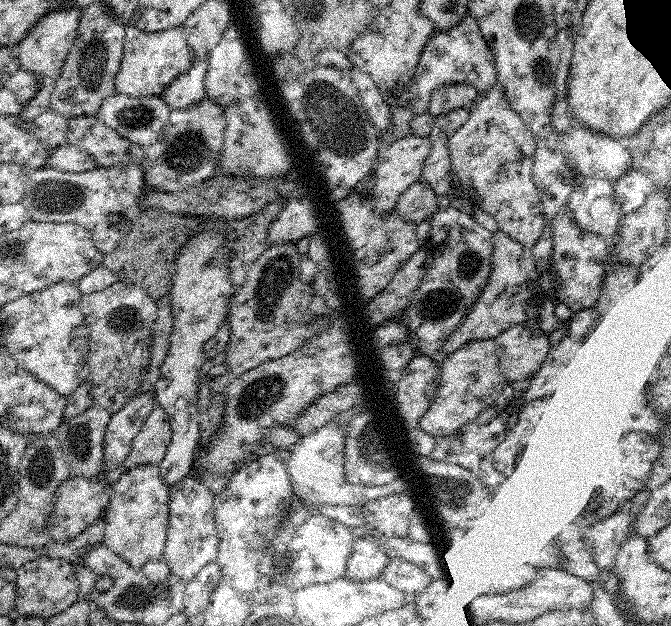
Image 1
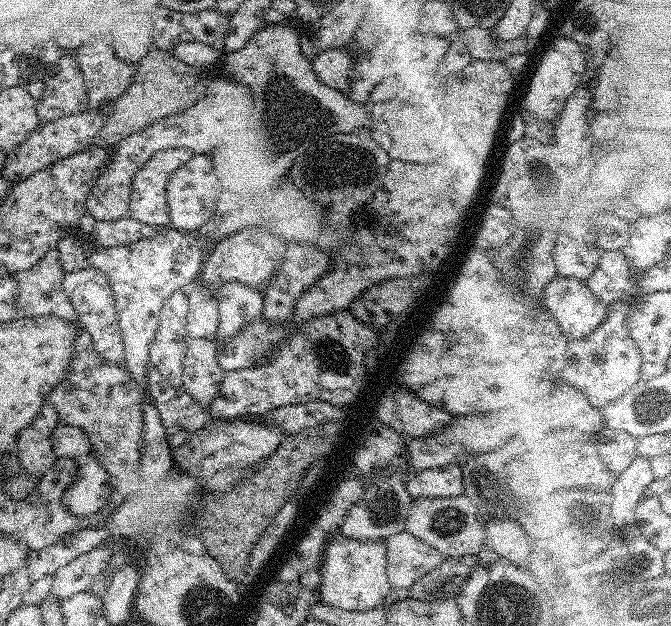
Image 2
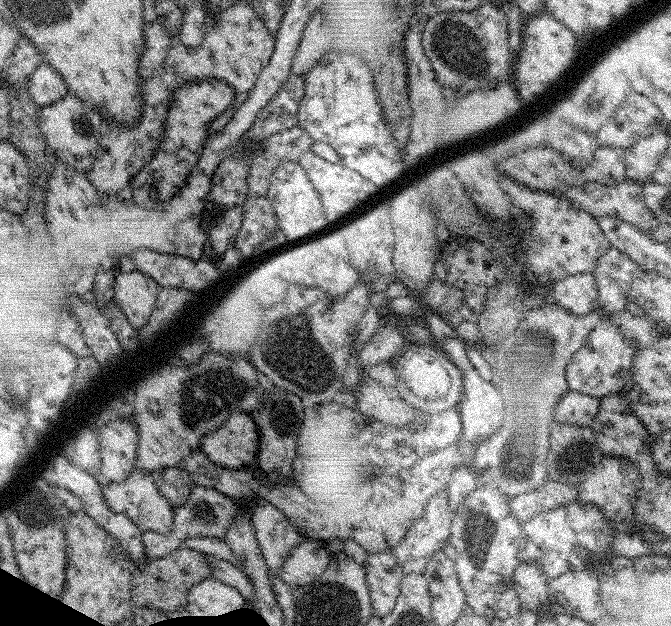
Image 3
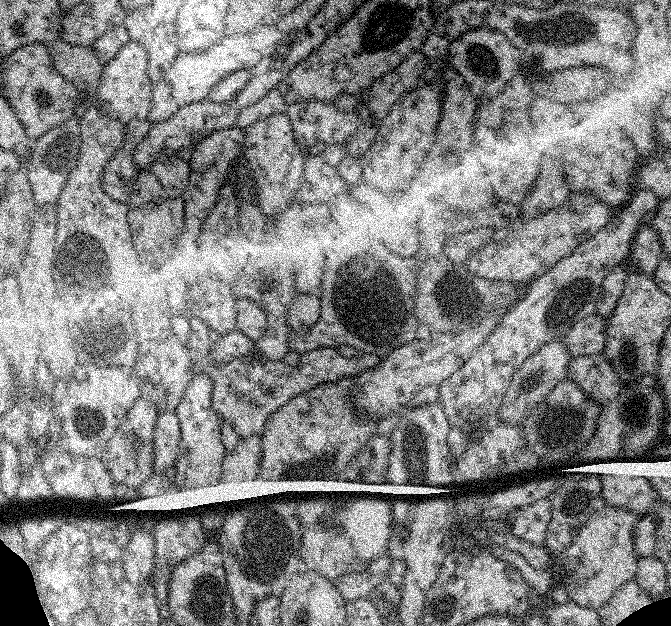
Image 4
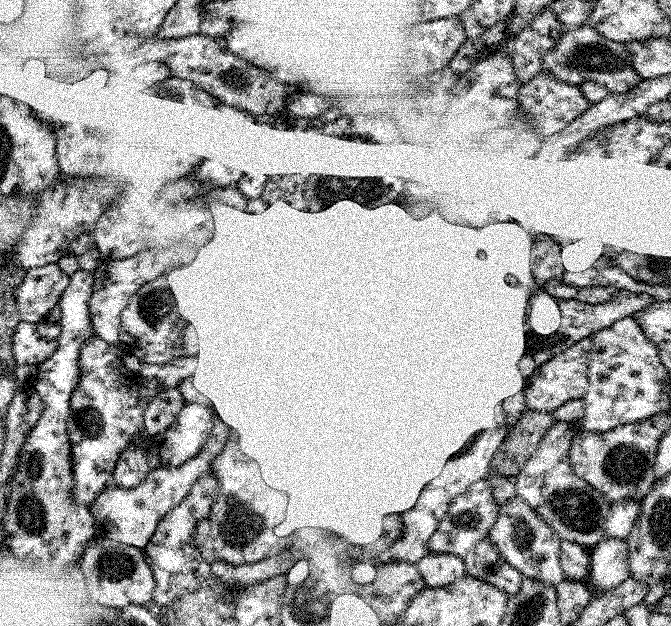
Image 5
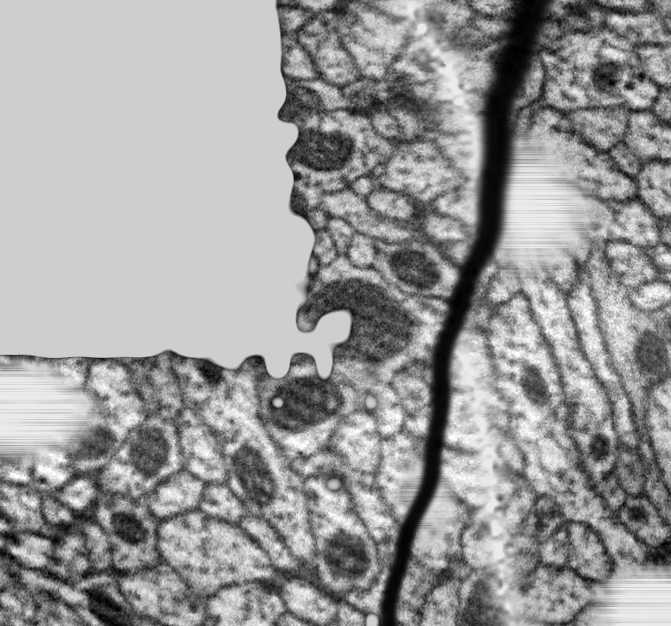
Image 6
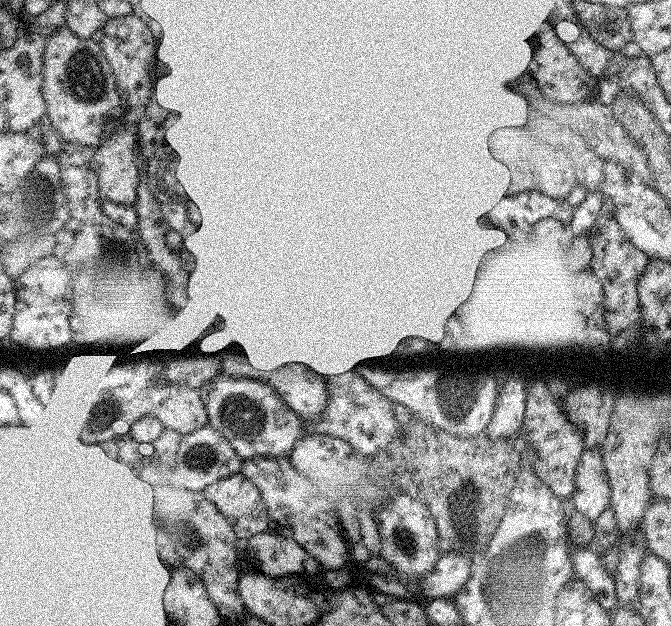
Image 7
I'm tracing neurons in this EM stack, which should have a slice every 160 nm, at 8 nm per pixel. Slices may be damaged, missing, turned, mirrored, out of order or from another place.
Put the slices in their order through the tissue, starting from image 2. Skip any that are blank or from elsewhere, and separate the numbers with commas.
2, 3, 7, 1, 5, 6, 4

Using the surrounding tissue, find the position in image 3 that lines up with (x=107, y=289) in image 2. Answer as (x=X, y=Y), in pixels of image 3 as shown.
(x=161, y=202)

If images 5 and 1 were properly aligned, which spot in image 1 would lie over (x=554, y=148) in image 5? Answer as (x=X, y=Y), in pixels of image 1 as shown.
(x=163, y=482)

